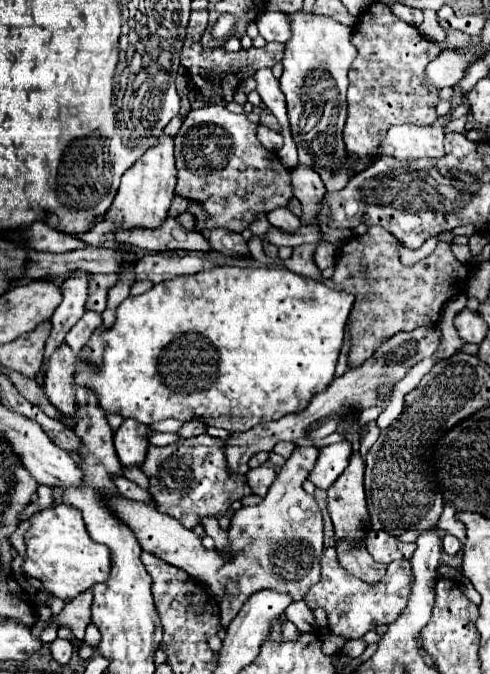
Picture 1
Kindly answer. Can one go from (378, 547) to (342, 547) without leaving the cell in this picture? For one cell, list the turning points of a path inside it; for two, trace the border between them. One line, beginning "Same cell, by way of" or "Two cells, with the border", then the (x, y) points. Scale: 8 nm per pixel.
Two cells, with the border (365, 543), (367, 550), (369, 551), (369, 554), (371, 554), (371, 556), (377, 562), (379, 562), (380, 564), (388, 565)

